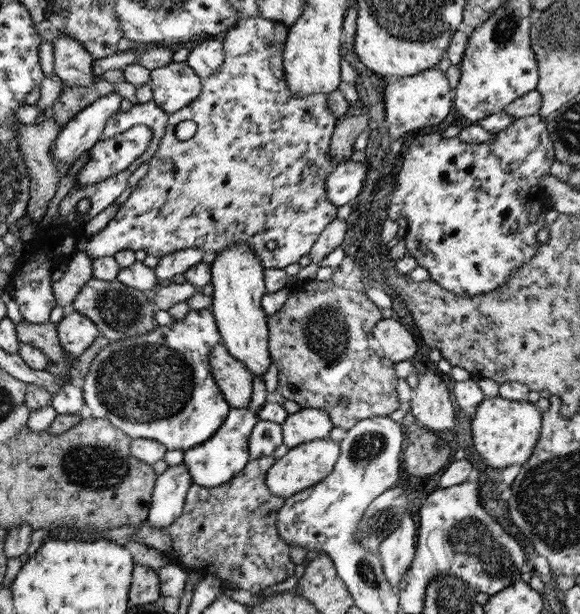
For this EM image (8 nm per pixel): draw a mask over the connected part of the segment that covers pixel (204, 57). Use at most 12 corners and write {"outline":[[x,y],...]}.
{"outline":[[216,38],[191,50],[186,61],[202,79],[224,66],[224,44]]}

